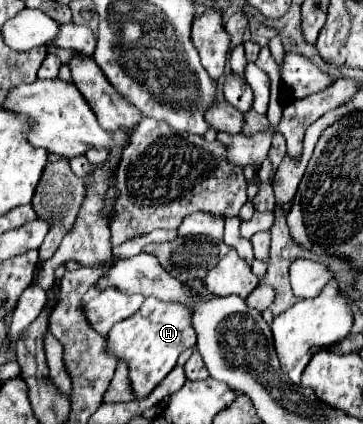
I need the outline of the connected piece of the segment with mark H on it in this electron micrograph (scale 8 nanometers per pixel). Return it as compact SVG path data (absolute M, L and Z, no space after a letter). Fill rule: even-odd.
M147 297L143 307L123 323L117 323L109 331L109 349L115 357L121 357L129 363L129 379L133 383L137 399L147 397L155 385L175 367L177 357L197 343L197 333L191 325L193 311L175 301L159 301L157 297Z

